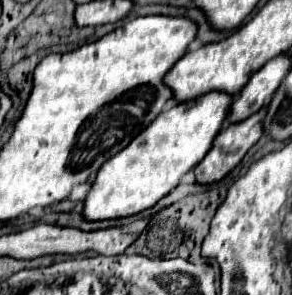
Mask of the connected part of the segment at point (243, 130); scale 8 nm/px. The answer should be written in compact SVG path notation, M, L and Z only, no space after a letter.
M261 109L253 117L237 125L235 123L225 125L217 133L209 153L193 169L195 181L201 185L211 185L221 181L229 171L233 171L239 165L239 161L245 157L245 153L259 141L263 119L265 119L265 109Z

